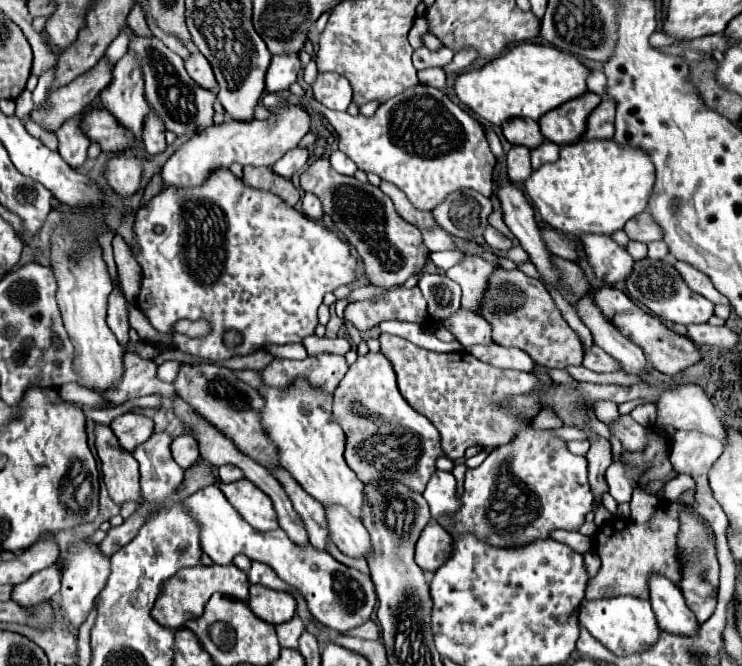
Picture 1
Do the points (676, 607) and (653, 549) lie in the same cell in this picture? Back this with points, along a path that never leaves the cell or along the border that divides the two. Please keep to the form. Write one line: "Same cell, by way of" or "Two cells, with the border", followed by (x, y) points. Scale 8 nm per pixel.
Two cells, with the border (649, 600), (648, 582), (652, 576), (656, 574), (665, 576), (668, 580), (673, 581), (674, 584), (679, 585)

